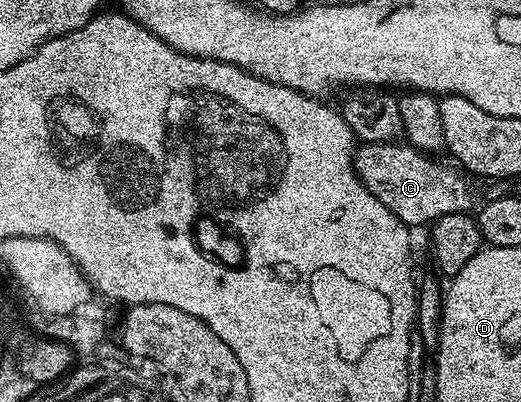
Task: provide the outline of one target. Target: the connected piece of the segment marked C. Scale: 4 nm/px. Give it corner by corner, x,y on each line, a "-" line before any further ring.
401,141
368,142
359,145
354,152
354,173
405,226
417,228
427,222
433,224
448,213
469,211
470,186
467,175
453,165
437,162
437,157
422,153
415,146

